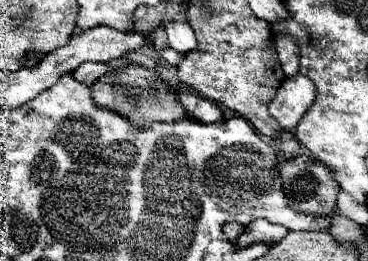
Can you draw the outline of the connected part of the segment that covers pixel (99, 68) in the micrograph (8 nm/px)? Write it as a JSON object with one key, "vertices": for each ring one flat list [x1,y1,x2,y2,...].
{"vertices":[[83,63,73,71,73,77,77,81,81,81,83,85,91,85,95,79,99,79,101,75,113,71,113,67,105,65,105,63]]}

